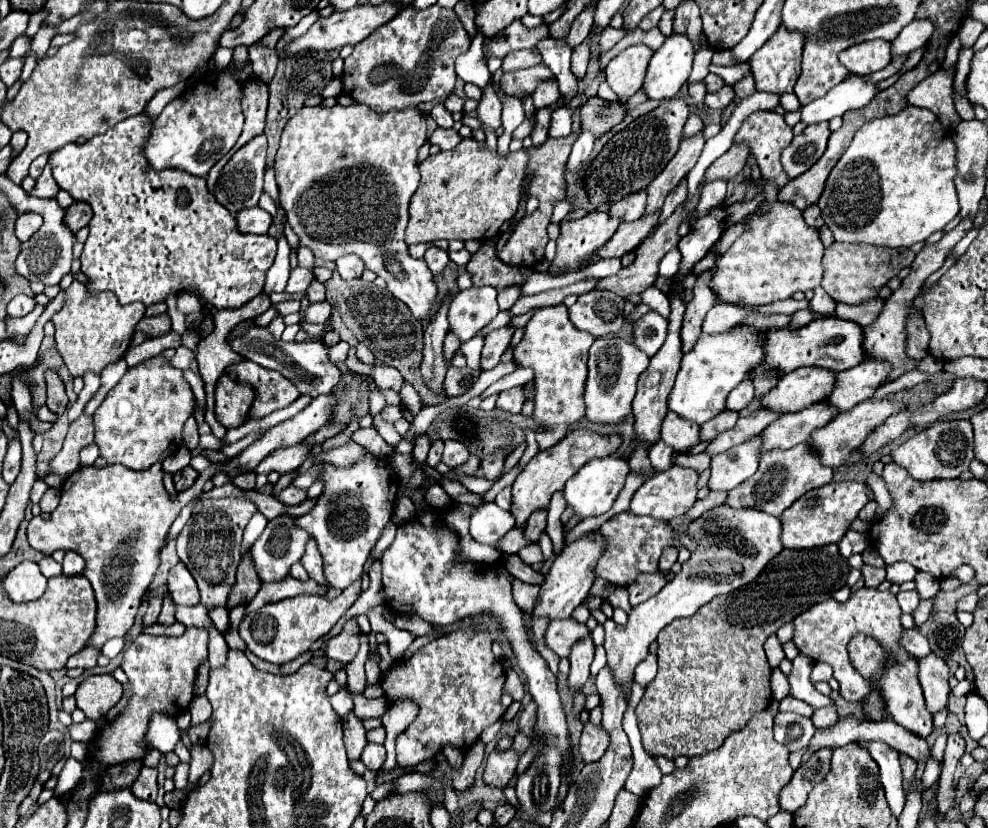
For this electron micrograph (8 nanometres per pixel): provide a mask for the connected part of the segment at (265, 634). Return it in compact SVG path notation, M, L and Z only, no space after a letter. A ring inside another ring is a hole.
M360 580L350 584L338 598L328 602L325 596L312 594L300 594L294 598L286 598L268 606L262 606L258 612L244 616L244 620L238 626L238 632L246 646L262 660L274 662L274 664L286 664L294 658L298 658L302 652L306 652L318 638L330 632L330 628L338 622L338 618L356 602L360 596Z

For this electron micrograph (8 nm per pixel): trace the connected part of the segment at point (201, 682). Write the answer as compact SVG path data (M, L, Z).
M206 662L204 666L200 666L200 678L198 678L194 684L194 696L204 694L206 686L208 686L208 672L210 672L210 666L208 666L208 662Z

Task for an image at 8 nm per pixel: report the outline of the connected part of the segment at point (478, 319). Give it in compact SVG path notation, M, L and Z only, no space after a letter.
M494 286L470 288L460 292L448 310L448 332L456 334L460 342L468 342L478 330L482 330L498 314Z

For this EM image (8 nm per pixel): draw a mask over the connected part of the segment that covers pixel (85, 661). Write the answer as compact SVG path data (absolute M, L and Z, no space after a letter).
M82 648L72 658L68 658L66 668L84 668L84 670L90 670L90 668L96 666L96 658L98 658L98 650L96 648Z

